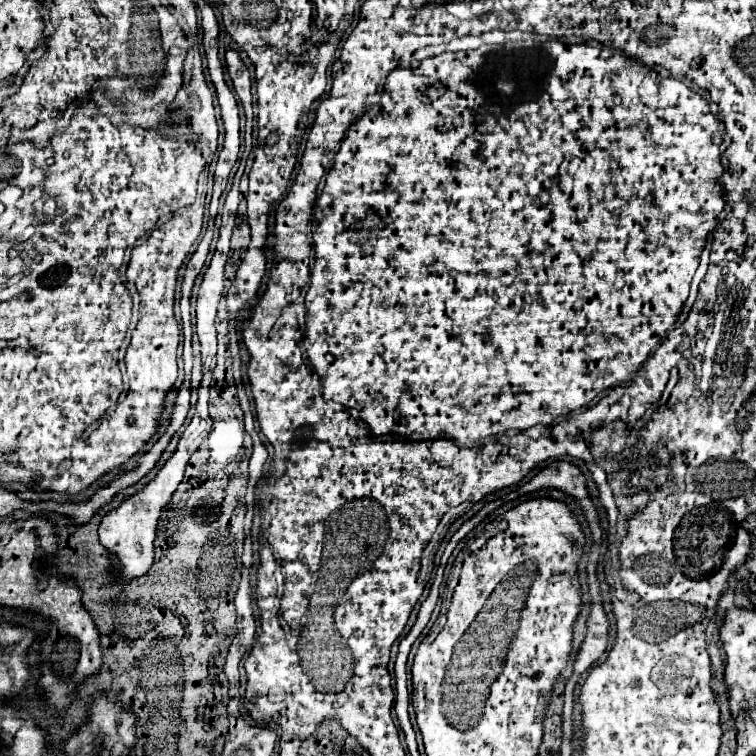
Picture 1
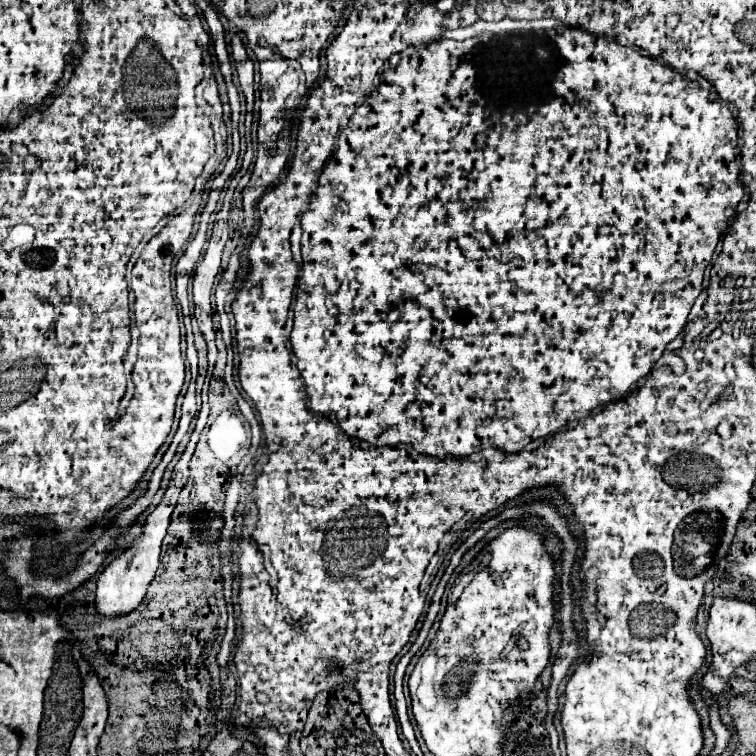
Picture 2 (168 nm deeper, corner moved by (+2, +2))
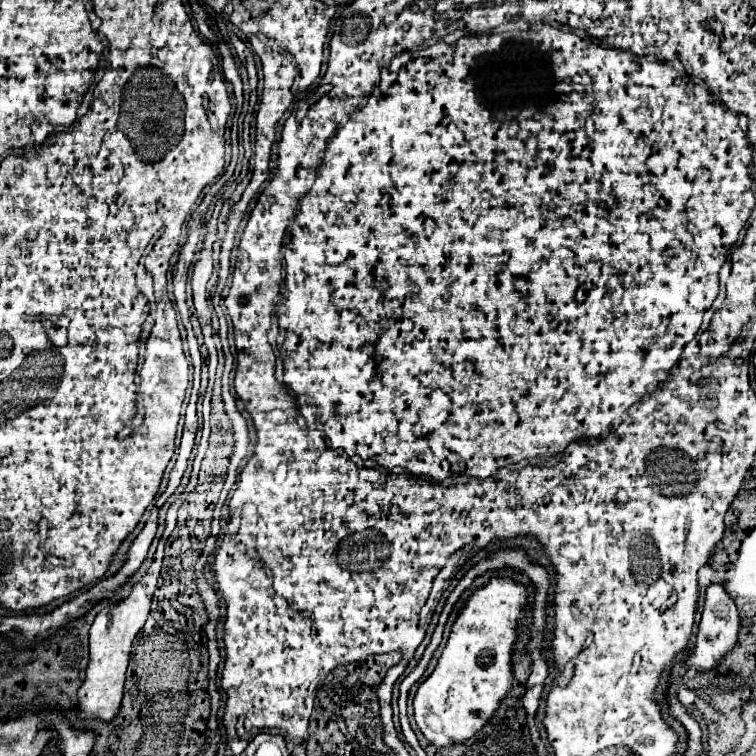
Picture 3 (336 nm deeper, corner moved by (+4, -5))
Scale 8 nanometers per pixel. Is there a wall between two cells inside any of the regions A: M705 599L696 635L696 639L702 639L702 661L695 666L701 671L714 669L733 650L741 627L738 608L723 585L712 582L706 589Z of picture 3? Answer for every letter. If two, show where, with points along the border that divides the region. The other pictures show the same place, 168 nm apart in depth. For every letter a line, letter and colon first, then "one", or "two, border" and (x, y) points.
A: one

